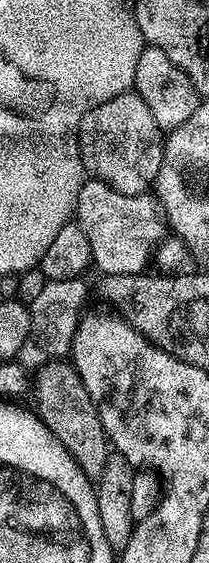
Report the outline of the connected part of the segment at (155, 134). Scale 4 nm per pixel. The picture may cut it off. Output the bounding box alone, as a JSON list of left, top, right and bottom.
[78,90,163,196]

